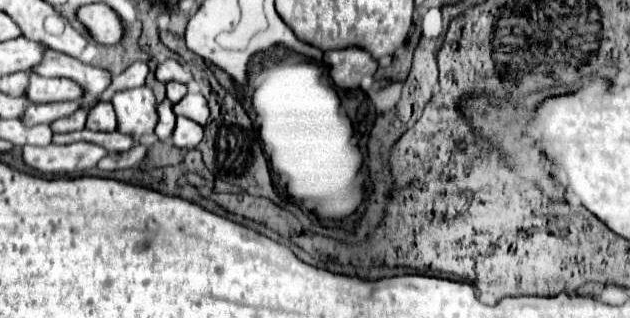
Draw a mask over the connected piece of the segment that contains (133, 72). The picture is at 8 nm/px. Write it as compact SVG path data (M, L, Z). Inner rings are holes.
M133 63L125 73L121 73L119 77L113 77L113 85L103 93L103 95L105 95L103 101L109 101L111 95L113 95L117 89L121 89L121 87L127 89L127 87L139 87L139 85L143 85L147 73L149 73L147 63Z

